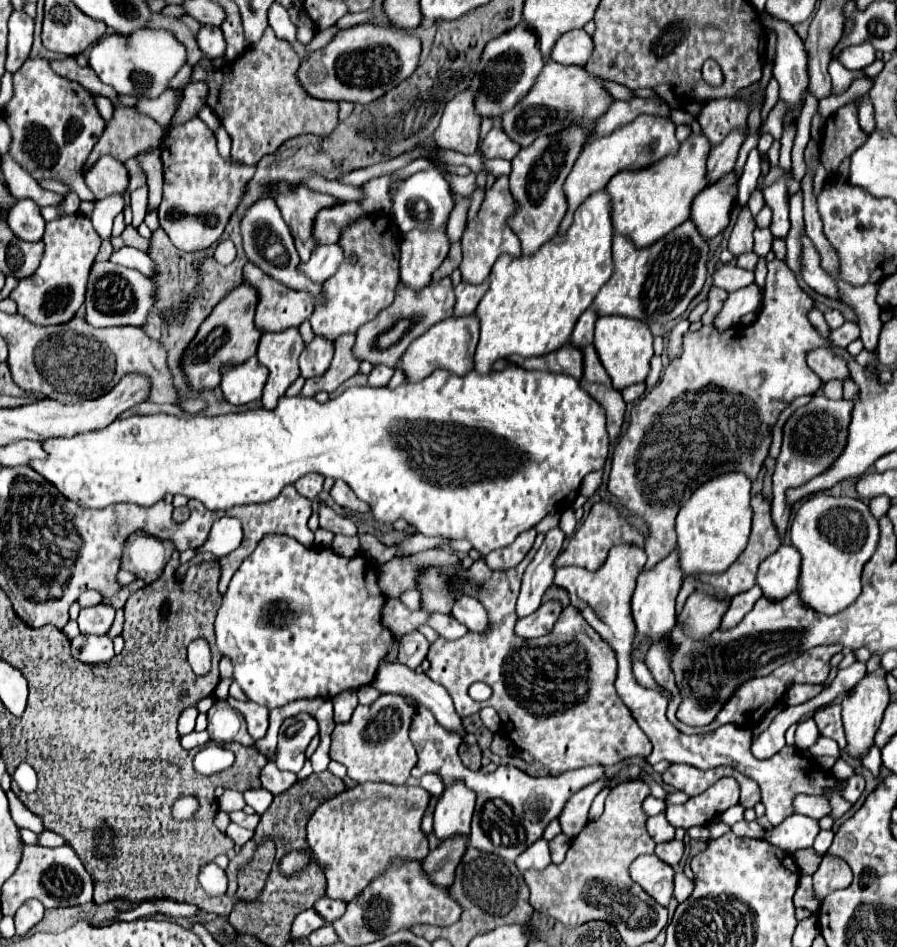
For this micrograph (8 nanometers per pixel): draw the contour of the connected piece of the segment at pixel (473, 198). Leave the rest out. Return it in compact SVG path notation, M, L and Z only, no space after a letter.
M501 175L495 179L491 189L485 187L475 187L475 191L467 197L469 199L469 211L467 211L467 225L461 237L461 247L463 247L463 261L461 261L461 277L463 281L469 283L483 283L485 277L491 273L493 263L497 261L499 255L507 253L511 257L521 255L519 247L519 237L513 233L509 227L509 217L517 213L517 199L513 197L509 189L509 179L507 175Z

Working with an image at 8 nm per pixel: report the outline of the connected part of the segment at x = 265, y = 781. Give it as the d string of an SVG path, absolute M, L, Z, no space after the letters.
M269 761L269 763L261 769L261 785L263 785L267 791L283 793L283 791L287 791L295 781L297 781L297 775L295 775L295 773L279 771L279 769L273 765L273 761Z

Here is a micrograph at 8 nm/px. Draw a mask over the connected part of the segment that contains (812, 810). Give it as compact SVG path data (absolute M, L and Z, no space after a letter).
M797 795L793 799L793 809L795 813L821 819L823 815L829 815L829 801L825 797L809 797L809 795Z

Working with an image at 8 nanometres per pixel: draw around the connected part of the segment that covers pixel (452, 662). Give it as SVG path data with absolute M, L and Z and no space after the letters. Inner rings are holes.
M539 533L527 557L517 567L507 571L493 571L483 559L475 561L469 569L463 569L461 559L443 549L429 549L405 559L397 557L377 565L375 569L381 589L393 597L399 597L399 593L405 589L417 589L415 581L427 569L447 569L447 579L453 581L455 593L477 597L477 601L481 601L485 607L489 615L489 625L485 631L469 631L457 641L439 637L427 655L431 667L425 671L425 675L447 689L447 693L453 697L455 711L461 717L469 717L483 707L493 707L499 713L503 731L511 743L527 751L551 775L561 775L565 771L595 763L615 765L635 755L645 757L651 753L651 741L637 721L633 721L633 715L613 689L613 649L609 649L609 645L597 637L597 631L585 621L577 607L567 605L553 631L545 637L521 639L515 635L515 603L519 583L525 567L533 561L541 543L543 535ZM495 591L499 591L499 601L493 601ZM475 681L485 681L493 689L493 695L485 703L475 703L467 695L467 687Z

